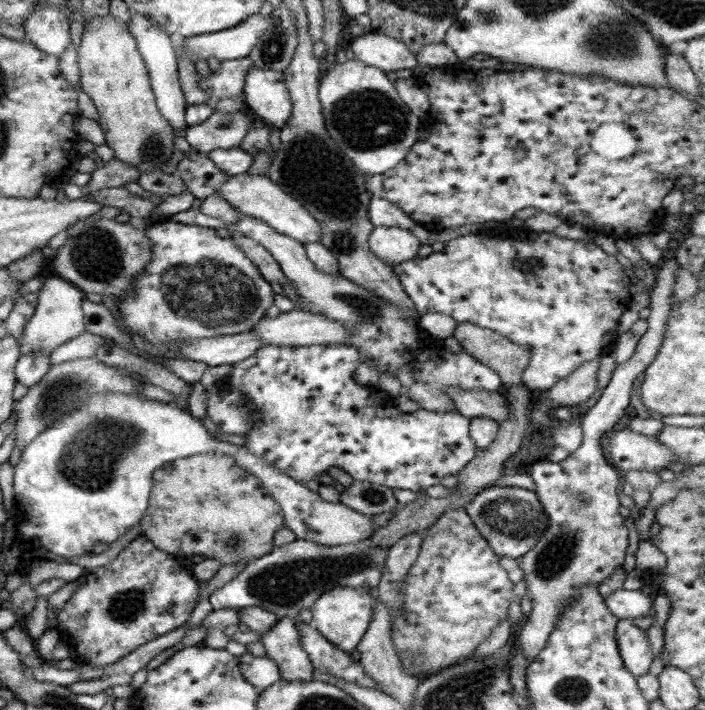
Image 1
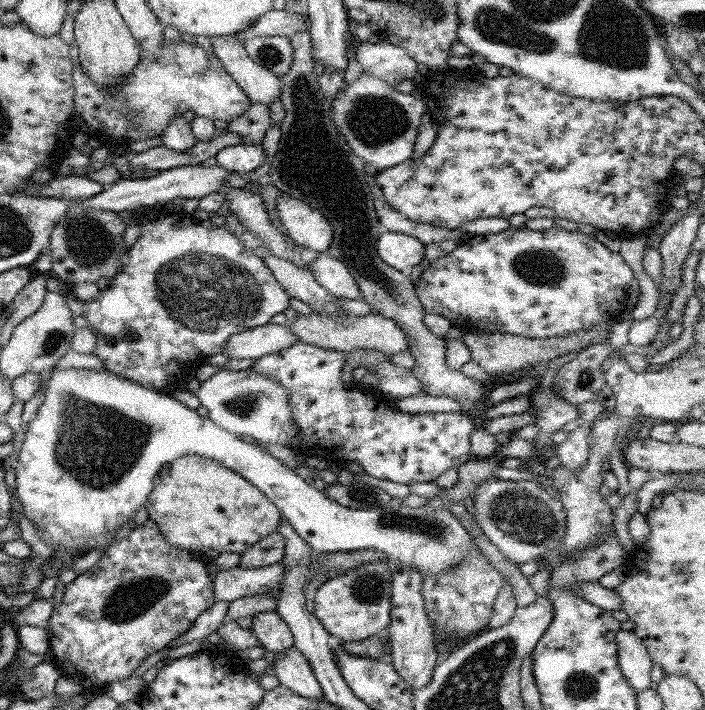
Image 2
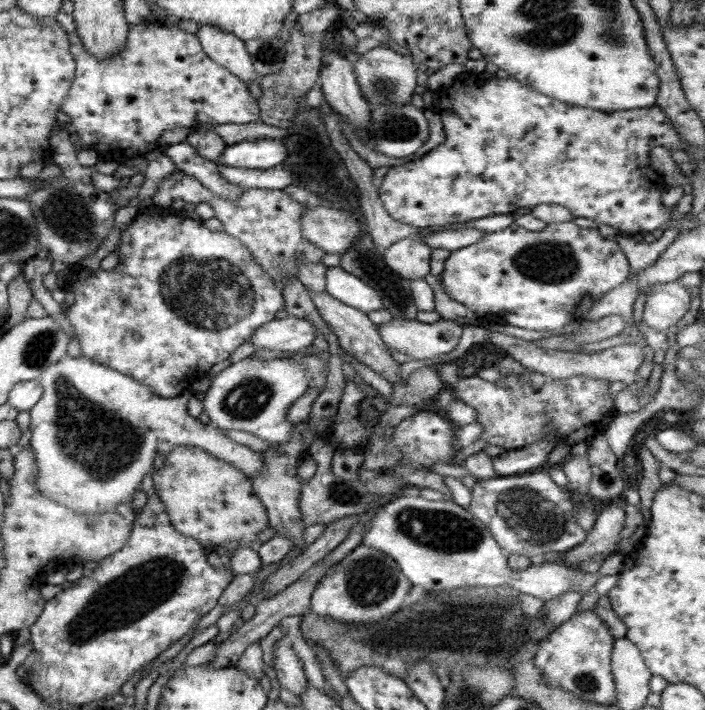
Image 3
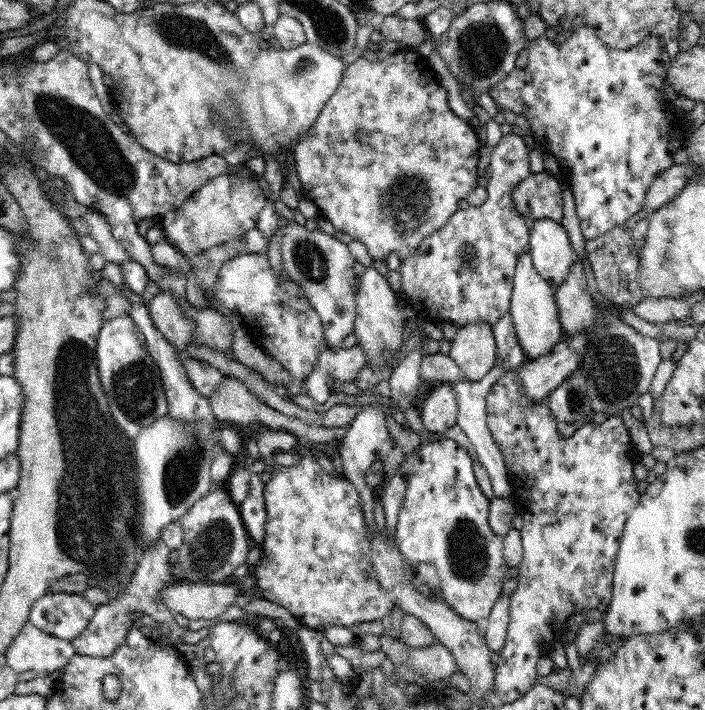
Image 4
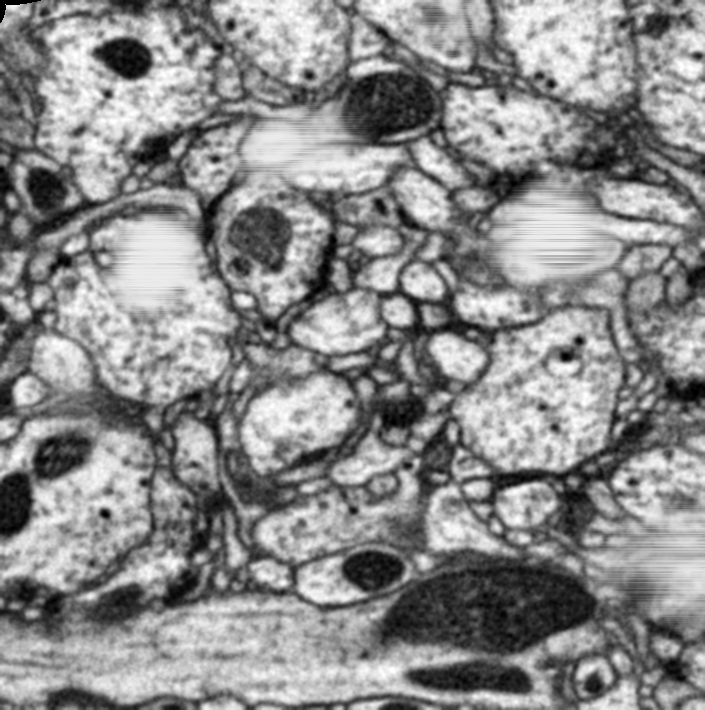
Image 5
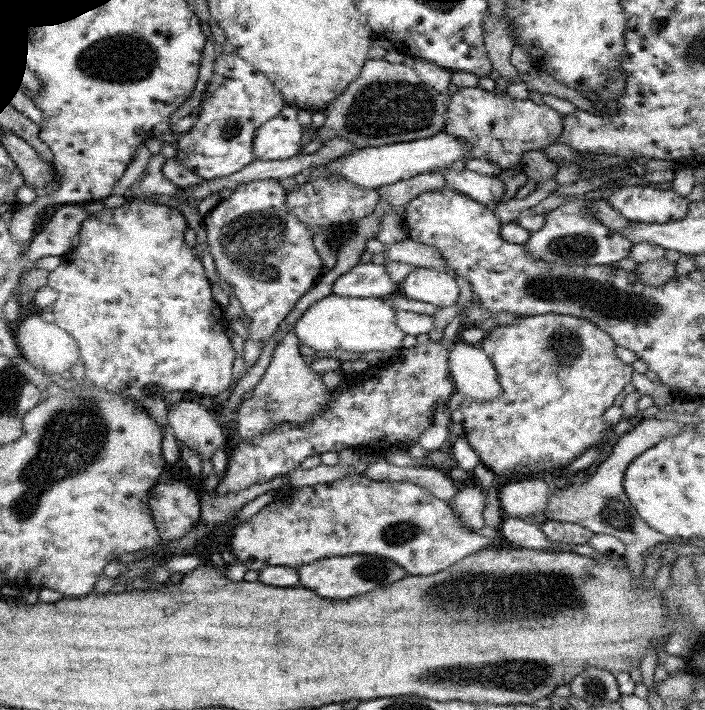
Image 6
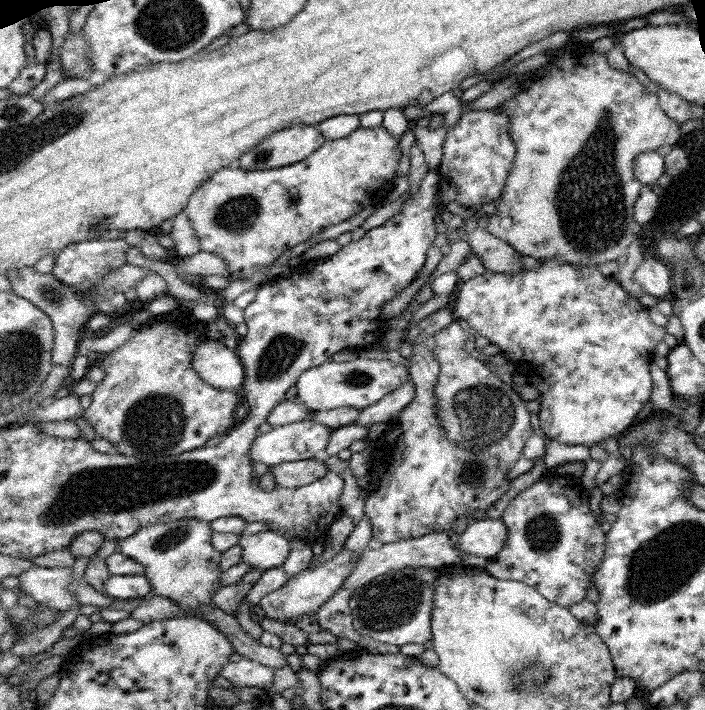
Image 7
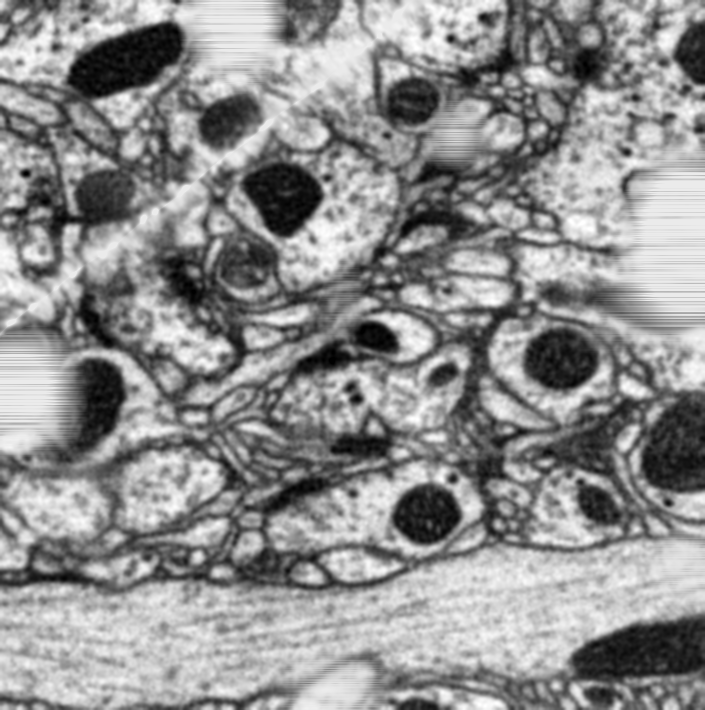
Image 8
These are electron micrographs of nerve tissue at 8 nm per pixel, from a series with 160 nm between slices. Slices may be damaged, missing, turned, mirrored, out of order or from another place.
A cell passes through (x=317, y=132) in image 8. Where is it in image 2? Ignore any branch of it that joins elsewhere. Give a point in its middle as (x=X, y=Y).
(x=240, y=159)

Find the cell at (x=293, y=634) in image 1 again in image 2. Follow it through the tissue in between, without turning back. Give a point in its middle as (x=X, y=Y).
(x=292, y=672)

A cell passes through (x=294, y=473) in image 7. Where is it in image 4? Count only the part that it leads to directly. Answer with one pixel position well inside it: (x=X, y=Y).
(x=473, y=350)

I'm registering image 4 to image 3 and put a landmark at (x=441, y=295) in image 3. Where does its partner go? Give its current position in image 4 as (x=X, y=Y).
(x=419, y=439)

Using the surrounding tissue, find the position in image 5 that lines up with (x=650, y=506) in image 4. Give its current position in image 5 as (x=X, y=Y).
(x=526, y=70)

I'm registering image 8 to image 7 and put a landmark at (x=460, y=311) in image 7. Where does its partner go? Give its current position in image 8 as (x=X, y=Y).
(x=240, y=358)

